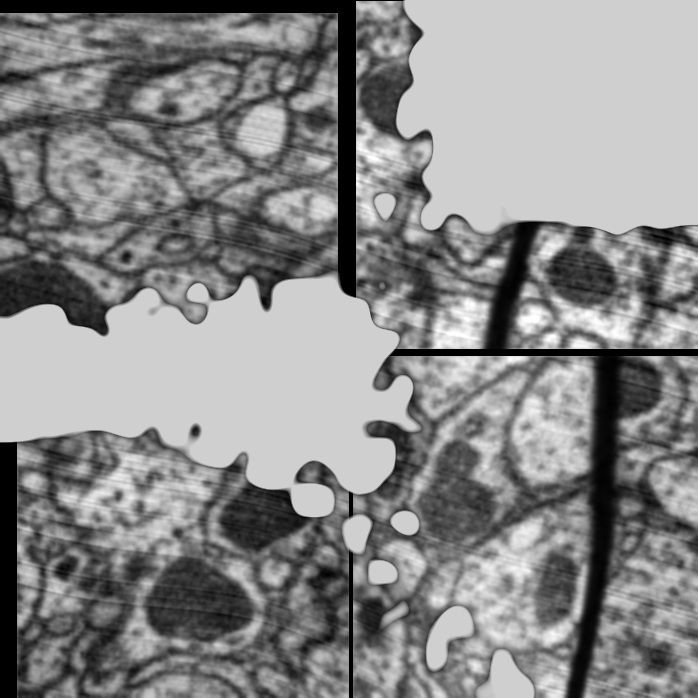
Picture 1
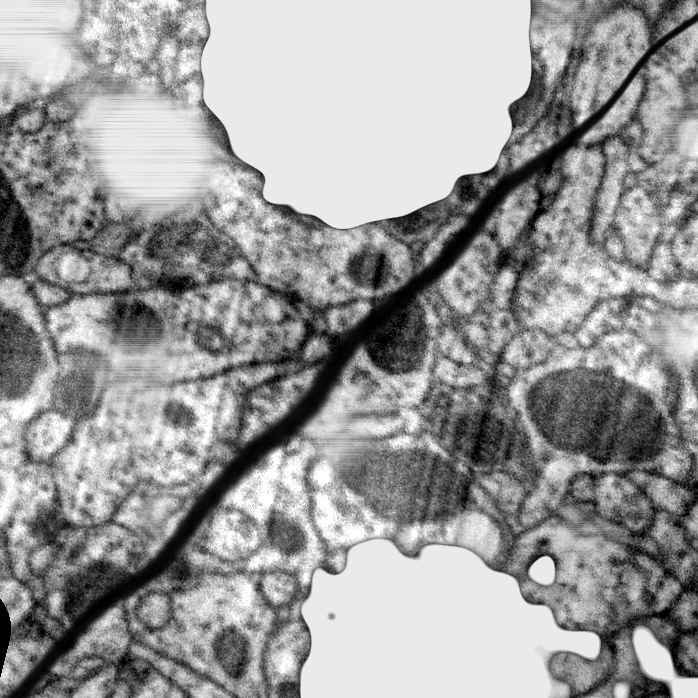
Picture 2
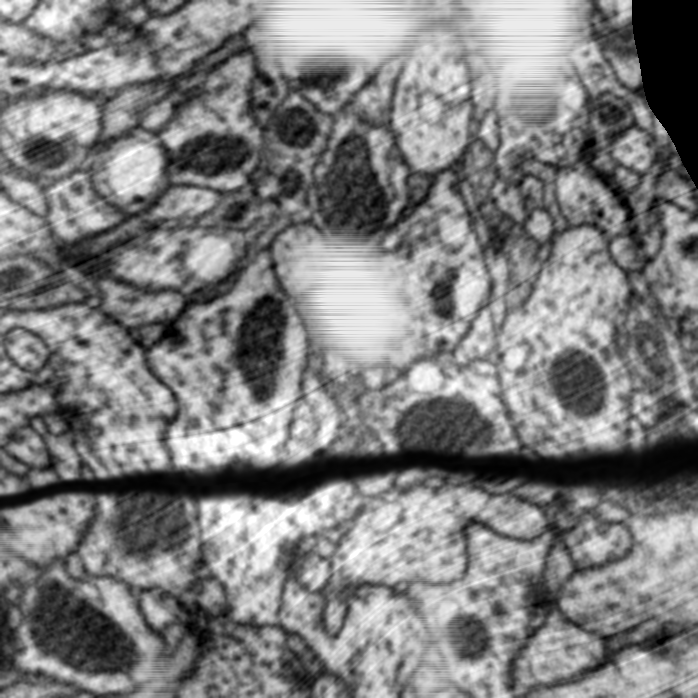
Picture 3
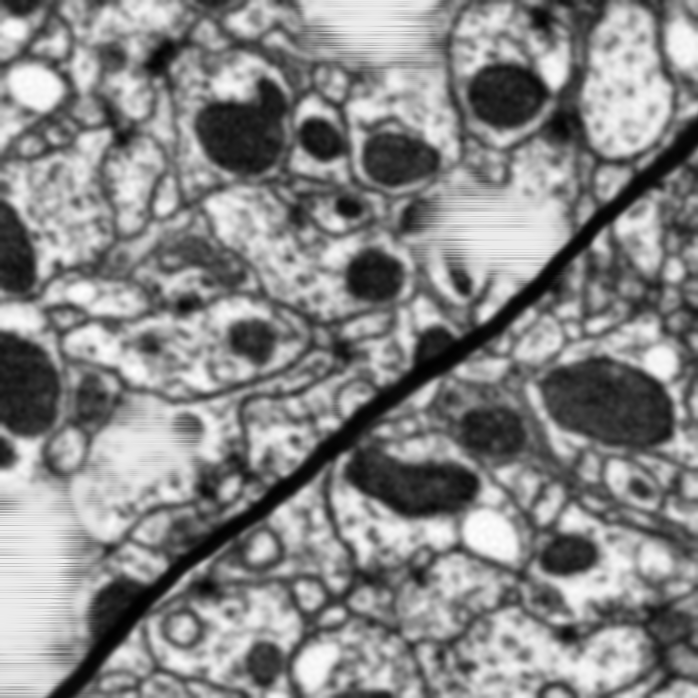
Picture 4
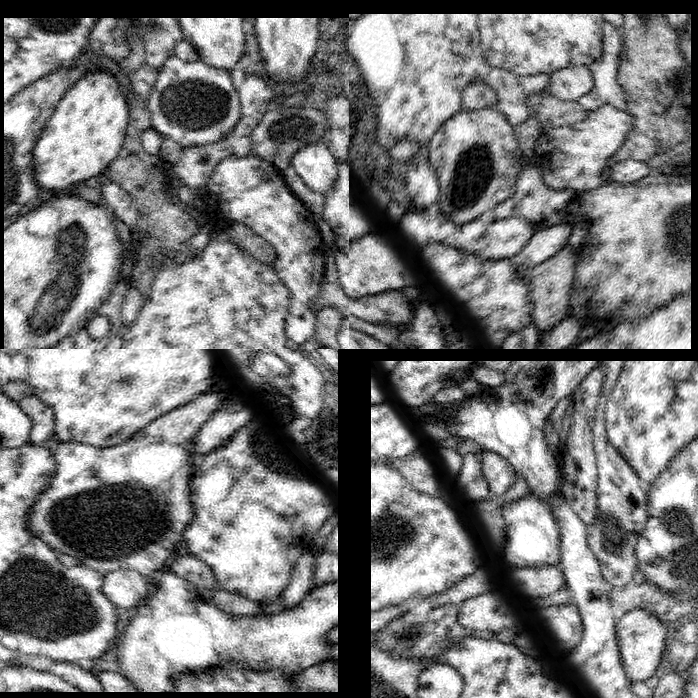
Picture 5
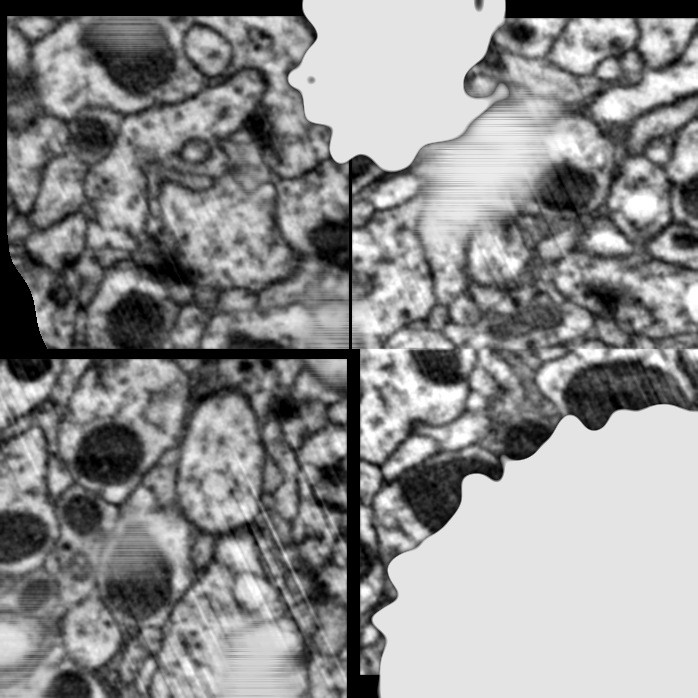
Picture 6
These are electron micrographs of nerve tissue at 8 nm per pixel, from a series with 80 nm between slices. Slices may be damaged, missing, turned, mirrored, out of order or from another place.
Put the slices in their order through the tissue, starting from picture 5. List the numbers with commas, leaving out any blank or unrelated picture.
5, 1, 3, 6, 2, 4

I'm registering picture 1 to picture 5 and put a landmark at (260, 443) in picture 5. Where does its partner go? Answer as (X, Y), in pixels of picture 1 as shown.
(369, 101)

